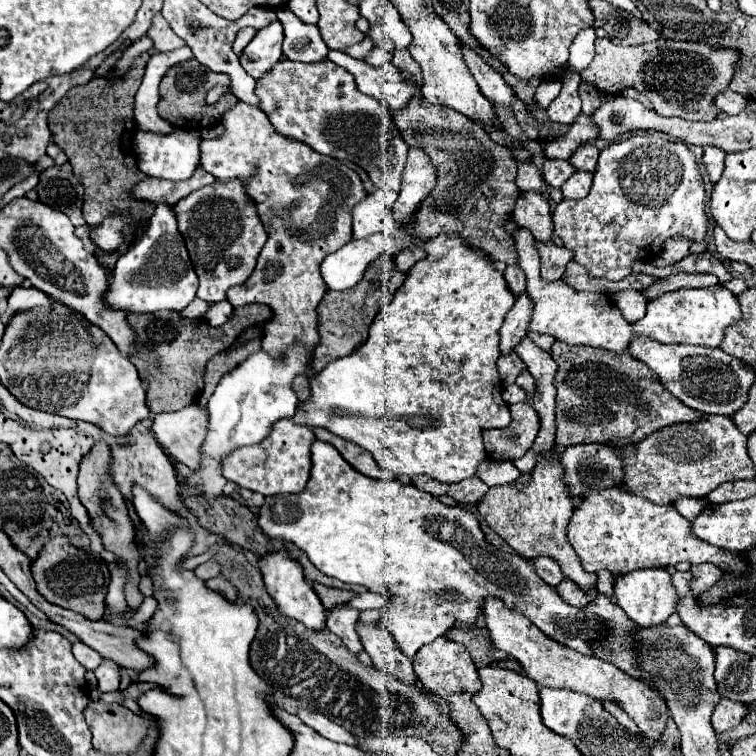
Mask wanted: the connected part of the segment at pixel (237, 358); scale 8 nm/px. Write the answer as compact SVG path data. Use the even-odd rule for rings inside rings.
M252 340L244 346L238 346L236 350L230 350L230 352L222 352L222 354L216 354L208 366L206 366L206 374L204 374L204 392L198 400L198 406L200 408L206 408L212 392L216 390L222 374L228 374L232 372L234 368L238 368L250 354L258 352L260 350L260 340Z

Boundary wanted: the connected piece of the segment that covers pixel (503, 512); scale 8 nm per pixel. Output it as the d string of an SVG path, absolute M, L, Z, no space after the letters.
M552 450L550 456L540 456L538 466L532 472L530 486L526 490L514 490L514 486L494 486L490 488L484 498L476 506L478 514L488 522L488 526L504 538L520 556L534 558L534 556L550 556L554 558L564 576L578 584L582 590L590 590L596 582L596 574L582 570L574 548L568 542L566 530L572 518L574 500L566 494L566 484L562 482L562 466L558 466L558 452Z

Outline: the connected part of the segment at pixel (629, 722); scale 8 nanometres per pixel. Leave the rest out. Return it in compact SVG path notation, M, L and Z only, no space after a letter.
M609 701L602 702L603 707L610 712L625 728L636 734L641 734L640 729L634 721L624 712L624 710L617 704Z

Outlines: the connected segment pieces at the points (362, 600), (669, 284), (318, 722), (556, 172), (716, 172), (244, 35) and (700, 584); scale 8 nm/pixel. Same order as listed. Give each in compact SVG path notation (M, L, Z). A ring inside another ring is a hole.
M374 592L360 593L356 598L352 598L352 600L348 602L348 606L354 606L356 610L382 608L382 606L386 606L386 596L382 596L382 594L374 594Z
M672 274L668 278L664 278L662 282L658 282L658 286L652 286L650 290L646 290L646 298L652 300L658 294L670 292L670 290L678 290L678 288L708 288L718 284L718 278L714 274Z
M298 710L298 718L314 728L318 734L322 734L324 738L328 740L334 740L334 742L346 742L346 744L354 744L354 738L348 730L344 730L342 726L338 726L336 722L332 722L330 718L326 718L324 714L318 714L318 712L310 712L310 710Z
M546 160L542 166L544 180L554 188L560 188L574 172L576 168L568 160Z
M704 148L704 156L702 162L706 166L708 178L712 182L718 182L722 172L724 172L724 160L726 160L726 152L722 152L720 148Z
M252 26L240 28L240 30L238 30L238 36L236 36L236 40L234 40L234 52L240 54L240 52L244 50L244 46L254 38L254 34L256 34L256 28L252 28Z
M702 563L694 565L690 568L692 580L690 580L690 590L692 594L698 598L700 594L704 594L706 590L710 590L714 586L714 582L718 582L722 578L722 570L714 566L712 563Z

